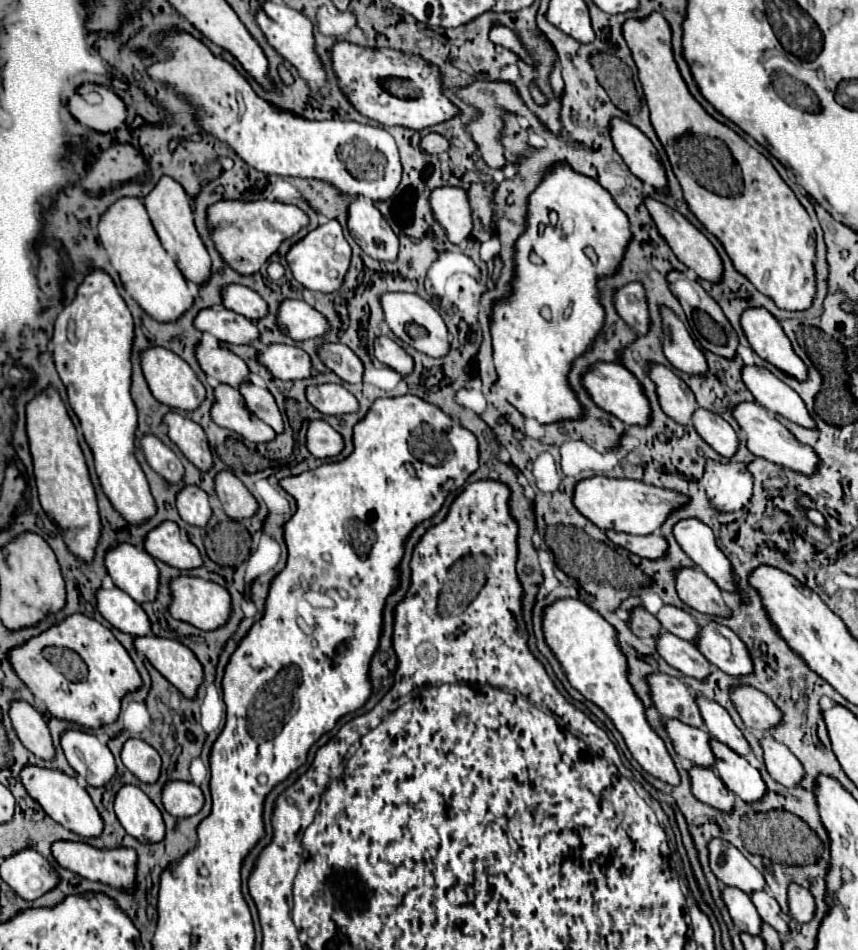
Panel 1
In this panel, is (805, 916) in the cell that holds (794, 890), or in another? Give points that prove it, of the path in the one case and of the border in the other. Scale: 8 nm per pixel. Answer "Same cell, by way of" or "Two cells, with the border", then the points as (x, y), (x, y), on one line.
Same cell, by way of (796, 903)

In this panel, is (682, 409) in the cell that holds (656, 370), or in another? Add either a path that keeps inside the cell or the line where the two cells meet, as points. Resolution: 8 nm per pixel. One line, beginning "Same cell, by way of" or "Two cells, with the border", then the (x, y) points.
Same cell, by way of (680, 408)

